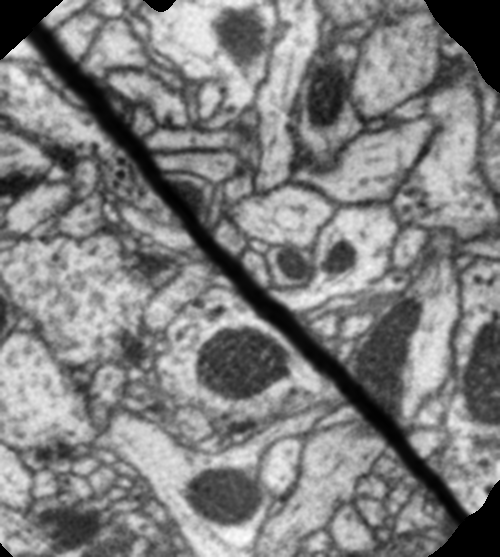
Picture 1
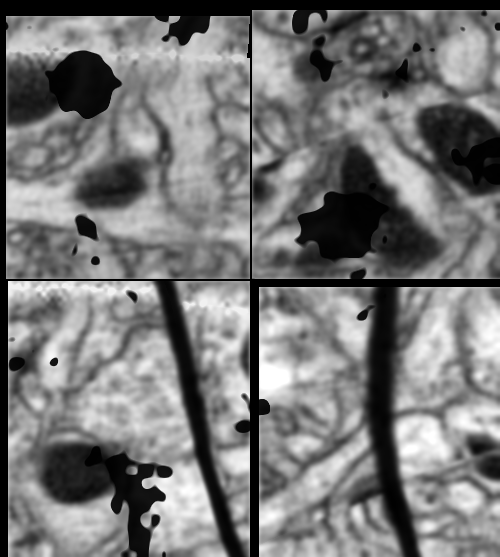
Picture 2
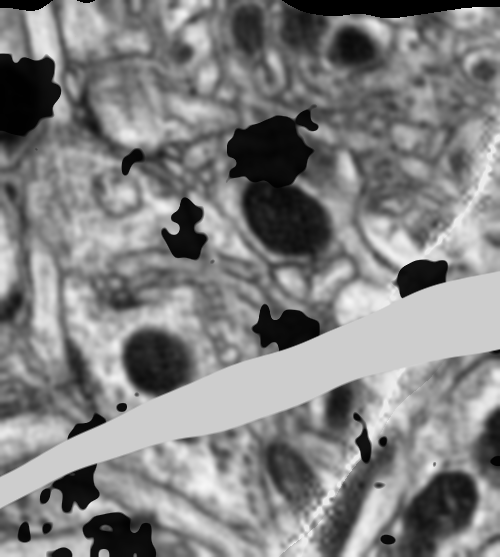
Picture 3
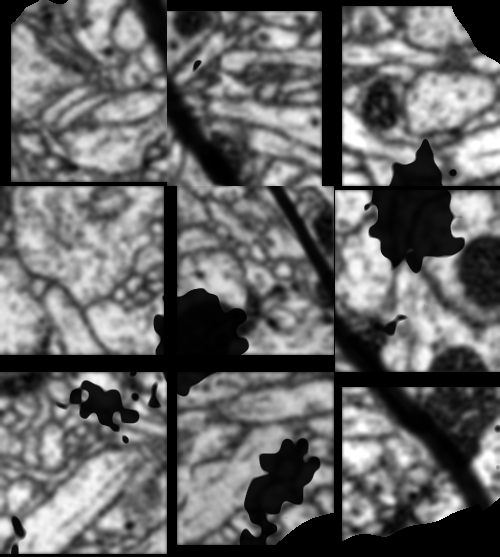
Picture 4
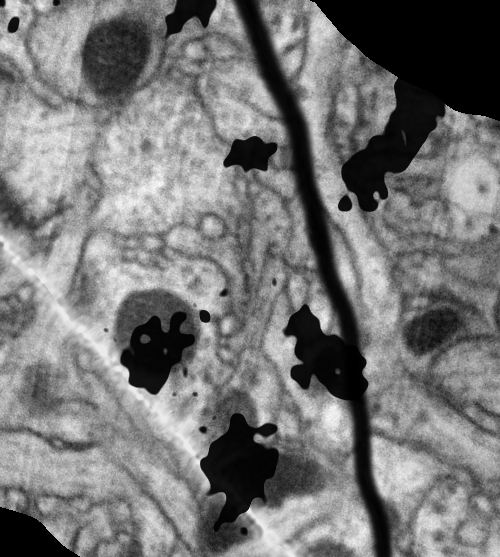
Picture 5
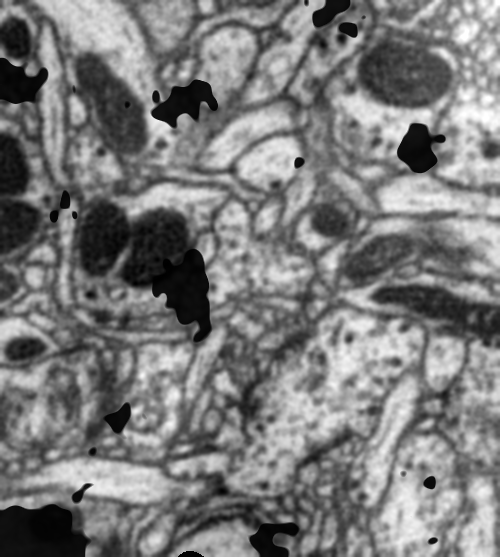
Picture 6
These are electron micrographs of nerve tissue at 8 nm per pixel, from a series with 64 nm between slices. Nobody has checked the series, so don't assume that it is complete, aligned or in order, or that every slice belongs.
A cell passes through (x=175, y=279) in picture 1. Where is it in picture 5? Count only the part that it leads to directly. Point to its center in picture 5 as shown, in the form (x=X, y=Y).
(x=188, y=242)

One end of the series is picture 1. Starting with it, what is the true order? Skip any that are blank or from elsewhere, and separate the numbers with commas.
1, 2, 5, 4, 3, 6

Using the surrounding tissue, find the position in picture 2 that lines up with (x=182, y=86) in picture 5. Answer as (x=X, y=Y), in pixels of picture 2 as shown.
(x=78, y=402)

